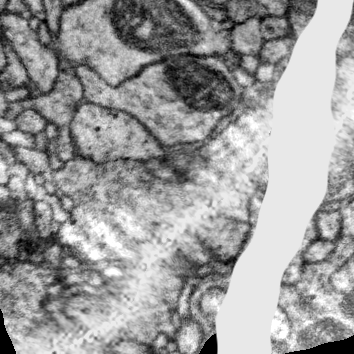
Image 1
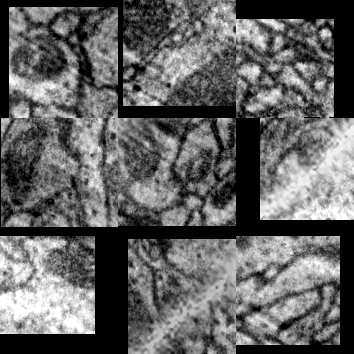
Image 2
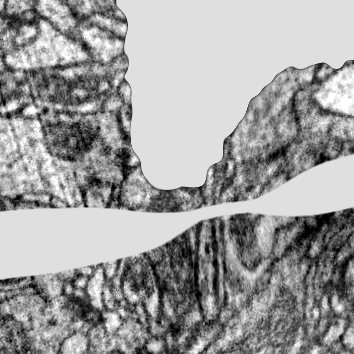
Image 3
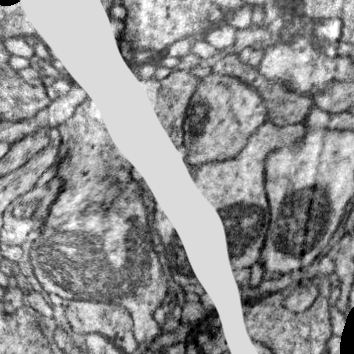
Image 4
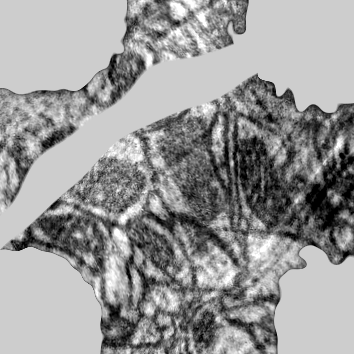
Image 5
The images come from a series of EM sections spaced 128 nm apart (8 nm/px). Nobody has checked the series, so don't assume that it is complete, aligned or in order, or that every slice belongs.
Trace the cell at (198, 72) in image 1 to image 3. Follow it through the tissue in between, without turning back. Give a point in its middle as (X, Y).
(265, 121)

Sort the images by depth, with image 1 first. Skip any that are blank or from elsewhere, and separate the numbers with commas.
1, 4, 2, 3, 5

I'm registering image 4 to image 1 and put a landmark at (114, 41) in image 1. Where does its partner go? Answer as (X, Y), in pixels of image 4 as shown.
(294, 184)

